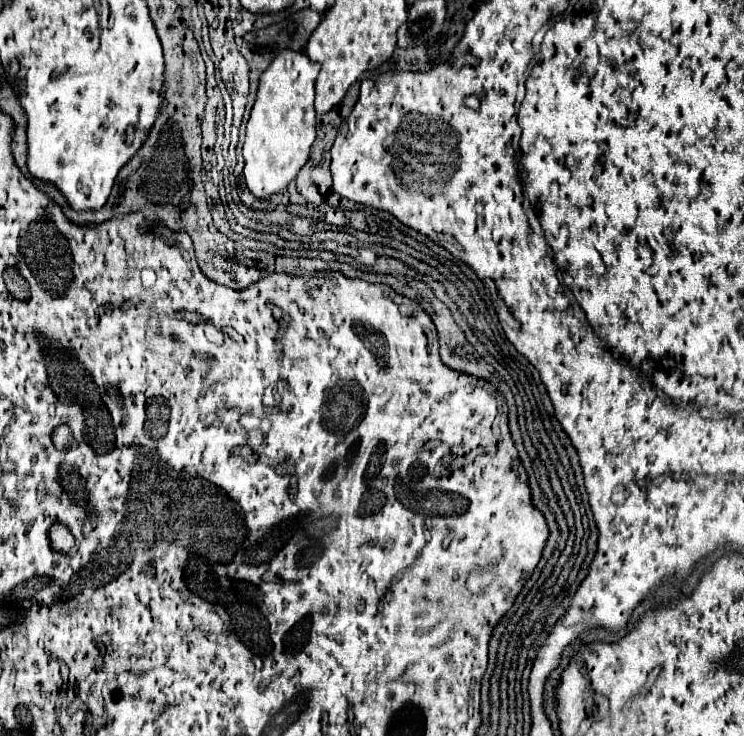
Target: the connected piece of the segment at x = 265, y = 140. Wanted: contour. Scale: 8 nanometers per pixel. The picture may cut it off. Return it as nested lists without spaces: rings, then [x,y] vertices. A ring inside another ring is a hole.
[[[283,49],[273,57],[271,65],[259,79],[257,97],[247,121],[247,135],[243,143],[243,177],[249,191],[259,199],[267,199],[285,189],[309,159],[309,149],[315,141],[313,95],[317,75],[319,65],[309,61],[305,53]]]

